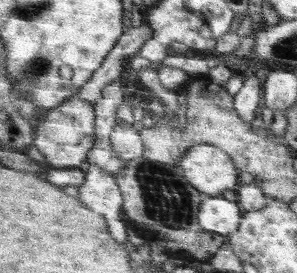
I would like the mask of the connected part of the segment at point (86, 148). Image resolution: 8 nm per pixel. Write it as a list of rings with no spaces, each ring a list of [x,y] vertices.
[[[72,96],[61,107],[50,110],[37,121],[34,145],[43,153],[49,168],[79,168],[88,161],[97,143],[96,105],[81,96]]]

